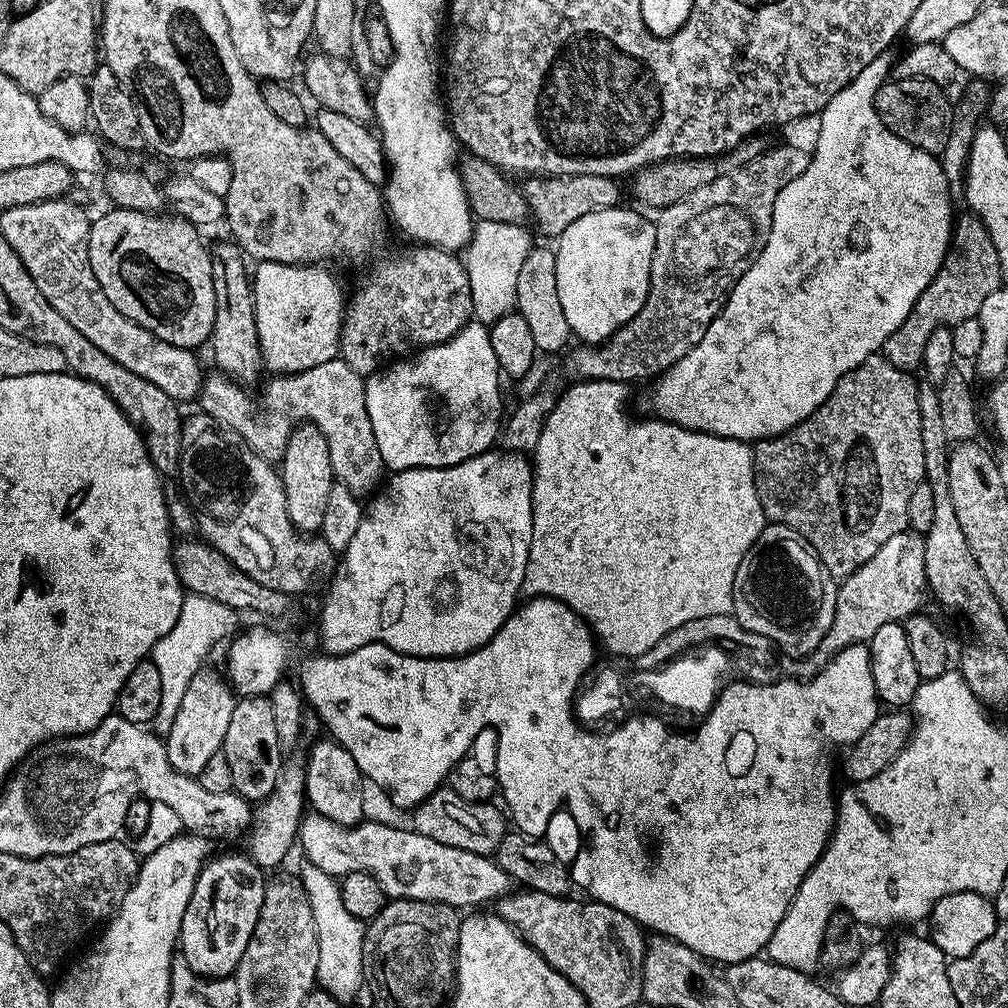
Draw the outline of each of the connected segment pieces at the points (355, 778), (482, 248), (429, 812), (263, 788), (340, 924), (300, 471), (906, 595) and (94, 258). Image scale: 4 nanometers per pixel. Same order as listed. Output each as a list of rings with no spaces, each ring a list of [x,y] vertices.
[[[323,738],[312,748],[312,757],[304,768],[304,795],[311,811],[330,822],[351,826],[361,823],[364,816],[364,784],[358,762],[331,738]]]
[[[476,220],[471,229],[468,247],[463,249],[462,259],[470,278],[472,315],[479,323],[490,326],[516,307],[518,270],[522,270],[526,254],[534,247],[534,241],[524,231],[519,224],[485,220]]]
[[[441,786],[421,804],[416,805],[411,813],[411,827],[418,834],[426,834],[426,838],[434,838],[434,842],[442,842],[442,846],[458,846],[458,850],[470,850],[474,854],[492,856],[506,834],[505,813],[494,805],[492,802],[471,804],[458,798],[452,788]]]
[[[245,696],[237,699],[230,726],[222,749],[226,763],[230,766],[232,791],[249,802],[266,799],[282,775],[282,751],[274,726],[273,711],[268,696]]]
[[[305,867],[302,883],[308,894],[308,901],[316,919],[318,930],[318,970],[316,979],[323,991],[331,994],[335,1000],[347,1002],[360,992],[364,980],[366,984],[366,965],[364,962],[364,930],[365,925],[354,914],[346,910],[342,902],[340,884],[337,877],[326,874],[322,870]]]
[[[301,424],[288,435],[288,445],[278,464],[280,481],[286,490],[286,510],[290,510],[290,522],[302,534],[319,533],[322,514],[326,514],[326,502],[330,502],[330,490],[334,483],[330,446],[312,424]]]
[[[905,530],[894,534],[894,538],[890,538],[890,542],[886,542],[878,550],[878,554],[874,554],[874,558],[870,558],[870,562],[866,562],[862,567],[852,572],[850,575],[843,577],[839,581],[836,589],[836,609],[834,610],[834,622],[832,623],[832,631],[830,633],[830,644],[833,644],[833,649],[849,648],[852,644],[863,644],[874,638],[876,631],[887,624],[899,624],[908,619],[910,616],[917,615],[921,611],[920,603],[924,600],[924,592],[928,588],[928,575],[926,574],[926,562],[924,561],[924,537],[921,533]]]
[[[113,207],[112,212],[92,220],[88,239],[90,266],[98,286],[102,286],[104,298],[109,299],[130,322],[153,332],[162,342],[170,342],[179,348],[199,349],[199,344],[209,343],[214,326],[214,278],[210,248],[200,237],[201,229],[175,214],[149,214]]]

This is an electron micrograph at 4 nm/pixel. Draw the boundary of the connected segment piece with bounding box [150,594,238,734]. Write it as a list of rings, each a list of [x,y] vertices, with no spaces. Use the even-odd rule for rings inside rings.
[[[185,595],[182,611],[178,613],[178,622],[174,622],[174,627],[170,629],[170,634],[166,634],[166,638],[158,638],[150,653],[150,659],[154,666],[158,666],[162,681],[162,702],[154,721],[157,733],[167,734],[170,726],[174,726],[174,714],[178,714],[178,706],[182,706],[182,697],[186,694],[186,686],[190,686],[190,678],[194,678],[194,674],[205,667],[207,660],[204,659],[211,654],[215,644],[223,645],[229,638],[237,635],[236,619],[238,613],[235,608],[214,602],[214,598]]]

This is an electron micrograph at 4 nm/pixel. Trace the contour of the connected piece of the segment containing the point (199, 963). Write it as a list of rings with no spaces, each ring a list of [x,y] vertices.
[[[247,855],[216,856],[205,863],[204,869],[194,882],[194,894],[186,906],[186,914],[182,914],[178,952],[185,962],[199,976],[209,978],[228,978],[235,973],[242,954],[246,954],[246,946],[254,934],[254,926],[258,922],[258,914],[262,910],[262,898],[266,887],[265,873]]]

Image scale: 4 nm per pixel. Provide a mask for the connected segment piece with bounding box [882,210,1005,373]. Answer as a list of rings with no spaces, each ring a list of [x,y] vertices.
[[[964,210],[961,216],[959,213],[954,220],[952,242],[948,246],[948,252],[944,255],[944,265],[938,270],[938,274],[932,279],[930,286],[918,298],[918,302],[914,302],[914,310],[910,310],[906,322],[902,326],[898,326],[898,330],[894,330],[894,334],[890,334],[890,338],[886,338],[882,349],[884,359],[889,360],[894,366],[898,366],[898,370],[915,373],[918,364],[917,361],[915,364],[914,361],[908,360],[908,344],[913,344],[916,350],[923,350],[935,328],[966,322],[966,318],[979,317],[982,302],[986,302],[986,298],[990,298],[990,294],[994,294],[1001,288],[1004,279],[1002,266],[998,262],[998,250],[994,250],[994,238],[990,238],[990,230],[986,230],[986,226],[975,212]]]

